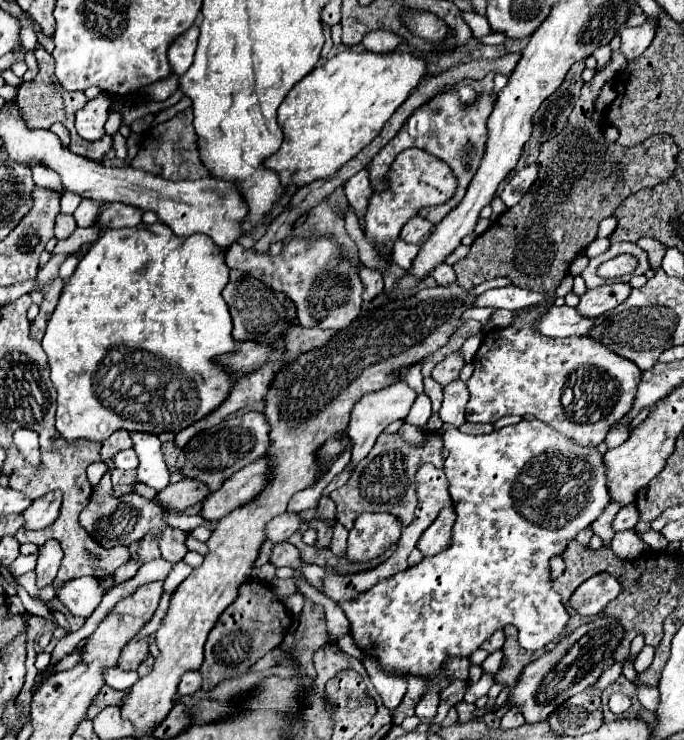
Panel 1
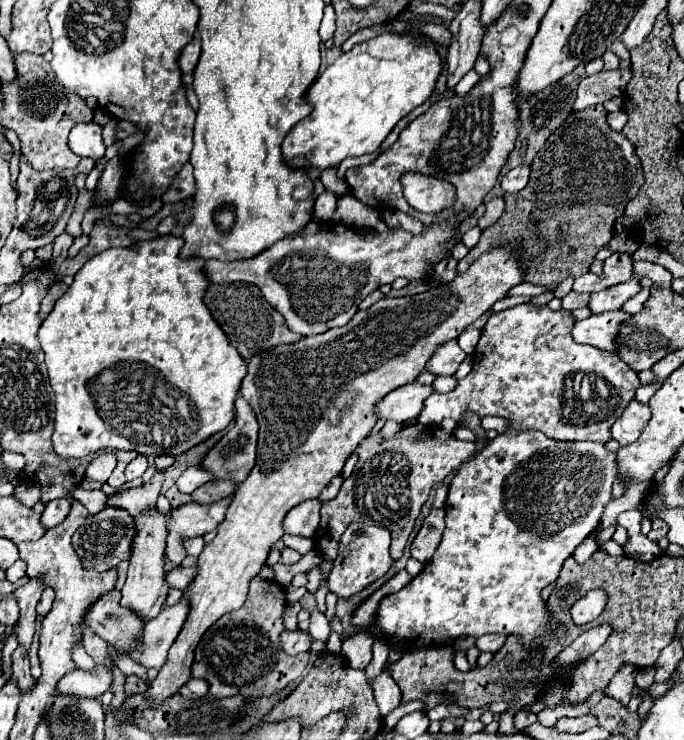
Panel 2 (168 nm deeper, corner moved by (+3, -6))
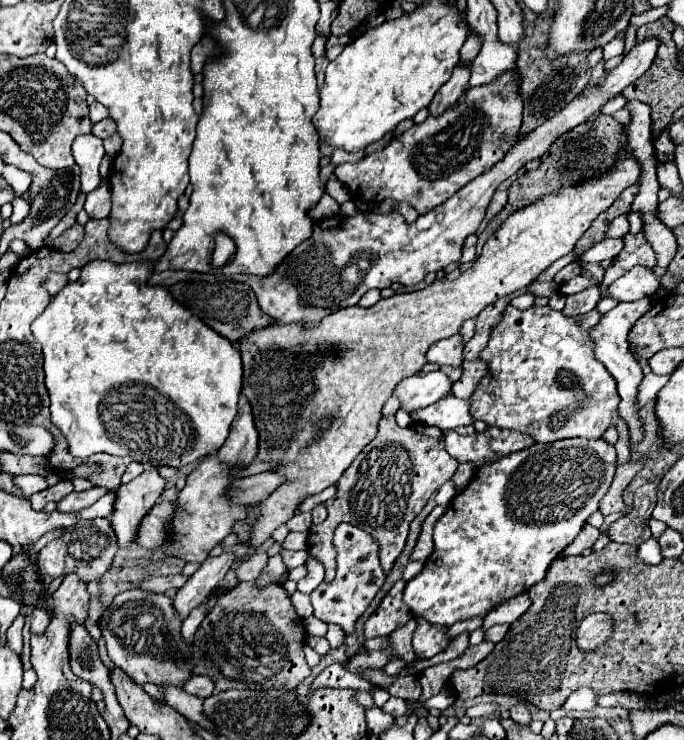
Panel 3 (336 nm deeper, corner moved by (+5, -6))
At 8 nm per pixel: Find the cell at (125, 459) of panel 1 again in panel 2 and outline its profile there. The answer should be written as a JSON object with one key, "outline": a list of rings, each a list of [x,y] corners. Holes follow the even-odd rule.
{"outline":[[[137,455],[137,457],[127,465],[127,469],[125,469],[127,481],[133,481],[133,479],[141,477],[141,475],[145,473],[145,469],[147,469],[147,459],[145,459],[145,455]]]}

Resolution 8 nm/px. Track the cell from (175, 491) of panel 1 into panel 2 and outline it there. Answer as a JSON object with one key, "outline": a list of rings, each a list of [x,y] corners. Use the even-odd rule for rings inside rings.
{"outline":[[[219,479],[219,481],[209,481],[209,483],[201,485],[199,489],[195,489],[191,493],[191,499],[195,503],[215,503],[221,497],[233,495],[233,491],[235,491],[235,483],[225,481],[225,479]]]}

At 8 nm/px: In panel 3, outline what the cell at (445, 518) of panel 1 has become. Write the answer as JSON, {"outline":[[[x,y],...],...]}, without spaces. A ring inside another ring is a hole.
{"outline":[[[437,505],[437,507],[427,515],[427,519],[425,519],[425,523],[423,523],[423,529],[421,529],[421,535],[419,535],[419,539],[417,539],[417,545],[415,545],[413,553],[411,553],[411,559],[425,561],[425,559],[431,555],[431,551],[433,551],[433,525],[437,523],[437,519],[439,519],[443,513],[445,513],[445,507]]]}

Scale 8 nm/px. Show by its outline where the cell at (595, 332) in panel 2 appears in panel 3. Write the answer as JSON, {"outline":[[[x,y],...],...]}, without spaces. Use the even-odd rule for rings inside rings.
{"outline":[[[645,297],[641,301],[631,301],[631,303],[619,303],[615,309],[605,313],[603,319],[599,321],[599,325],[595,325],[593,331],[591,331],[591,337],[593,337],[593,343],[595,343],[595,357],[609,369],[609,373],[617,381],[617,391],[619,391],[619,397],[621,397],[619,417],[627,423],[627,429],[629,429],[629,449],[633,449],[643,439],[643,421],[641,421],[639,407],[637,407],[637,391],[639,391],[637,387],[643,379],[643,371],[641,371],[639,361],[629,353],[627,335],[629,335],[631,327],[635,325],[635,321],[639,317],[643,317],[651,307],[653,307],[651,297]]]}

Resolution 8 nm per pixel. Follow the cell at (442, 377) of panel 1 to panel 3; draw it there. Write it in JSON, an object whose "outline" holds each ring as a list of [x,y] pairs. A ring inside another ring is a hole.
{"outline":[[[453,335],[447,339],[441,339],[437,343],[433,343],[427,351],[427,361],[437,363],[437,365],[461,365],[463,363],[463,337],[461,335]]]}

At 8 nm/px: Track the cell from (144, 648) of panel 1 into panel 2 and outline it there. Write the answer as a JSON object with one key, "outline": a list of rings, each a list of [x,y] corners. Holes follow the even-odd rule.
{"outline":[[[181,599],[173,607],[163,607],[163,611],[151,619],[151,623],[143,629],[143,639],[139,639],[139,647],[131,651],[131,659],[141,663],[143,667],[155,667],[159,669],[165,659],[167,651],[177,639],[185,619],[187,619],[187,601]]]}

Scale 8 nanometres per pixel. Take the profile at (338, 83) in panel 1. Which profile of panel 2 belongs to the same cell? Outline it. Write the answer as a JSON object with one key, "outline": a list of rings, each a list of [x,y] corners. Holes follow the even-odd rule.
{"outline":[[[385,33],[361,45],[355,45],[349,53],[335,59],[307,89],[305,101],[313,105],[309,117],[299,121],[285,137],[281,151],[283,159],[291,169],[315,169],[325,171],[337,167],[347,157],[367,155],[379,149],[391,129],[411,109],[427,101],[435,89],[435,81],[441,71],[441,59],[431,45],[417,45],[409,35]]]}

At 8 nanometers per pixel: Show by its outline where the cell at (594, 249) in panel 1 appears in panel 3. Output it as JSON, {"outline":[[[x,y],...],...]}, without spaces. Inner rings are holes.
{"outline":[[[603,239],[601,243],[593,245],[591,249],[587,249],[581,259],[579,265],[587,265],[587,263],[601,263],[603,259],[615,259],[621,253],[623,247],[623,239]]]}

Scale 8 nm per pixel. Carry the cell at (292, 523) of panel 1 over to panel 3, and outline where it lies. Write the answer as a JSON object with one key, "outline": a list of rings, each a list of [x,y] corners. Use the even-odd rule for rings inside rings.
{"outline":[[[297,513],[285,525],[287,525],[289,531],[303,531],[303,533],[307,533],[311,529],[311,513]]]}

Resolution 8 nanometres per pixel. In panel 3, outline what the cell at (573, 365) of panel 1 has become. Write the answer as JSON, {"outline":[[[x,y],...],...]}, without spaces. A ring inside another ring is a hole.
{"outline":[[[509,305],[501,323],[493,329],[489,345],[481,351],[481,359],[489,365],[489,371],[471,395],[473,419],[485,421],[489,427],[525,431],[537,443],[553,443],[569,437],[599,439],[609,425],[615,425],[619,433],[618,441],[614,445],[618,453],[617,465],[627,463],[631,459],[629,435],[625,421],[617,415],[617,385],[605,365],[599,363],[593,353],[591,329],[599,323],[601,317],[603,315],[597,309],[585,315],[565,317],[561,311],[553,311],[551,307],[533,305],[527,311],[519,311]],[[481,383],[489,383],[489,389],[485,389]]]}

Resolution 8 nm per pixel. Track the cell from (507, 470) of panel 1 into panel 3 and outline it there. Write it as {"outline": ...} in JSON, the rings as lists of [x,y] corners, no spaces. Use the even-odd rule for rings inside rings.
{"outline":[[[575,437],[575,439],[563,439],[563,441],[555,441],[555,443],[547,443],[547,445],[541,445],[541,443],[535,443],[531,447],[527,447],[525,451],[517,451],[517,453],[511,453],[507,457],[501,457],[499,461],[491,463],[489,467],[481,467],[475,475],[475,479],[471,481],[471,485],[467,487],[467,491],[461,491],[447,507],[447,511],[443,513],[443,517],[437,521],[435,525],[435,533],[433,533],[433,541],[435,541],[435,549],[431,553],[431,557],[427,559],[425,563],[425,569],[413,577],[407,585],[405,585],[405,593],[403,593],[403,601],[411,607],[411,613],[415,617],[423,617],[425,621],[429,623],[435,623],[435,625],[445,625],[445,627],[451,627],[453,623],[457,621],[463,621],[463,619],[469,619],[469,617],[475,617],[475,615],[487,615],[491,609],[495,609],[499,603],[503,603],[505,599],[511,599],[523,591],[527,591],[529,587],[533,587],[535,583],[539,583],[551,561],[557,559],[557,555],[579,535],[581,527],[585,525],[587,517],[591,513],[595,513],[599,509],[599,501],[601,497],[607,493],[611,481],[613,481],[613,473],[615,473],[615,457],[617,457],[617,451],[613,445],[609,445],[607,441],[603,439],[583,439],[583,437]]]}

